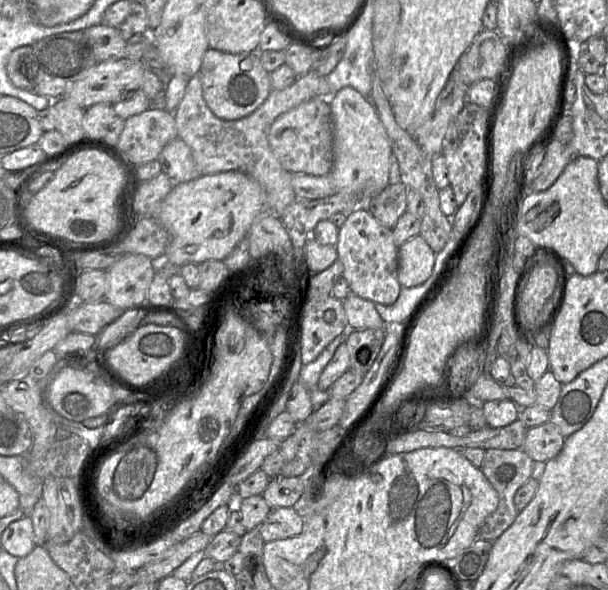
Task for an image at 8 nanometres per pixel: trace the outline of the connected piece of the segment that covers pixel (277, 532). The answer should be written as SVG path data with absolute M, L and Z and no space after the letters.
M279 507L272 509L259 530L264 543L287 539L302 532L303 521L296 507Z

